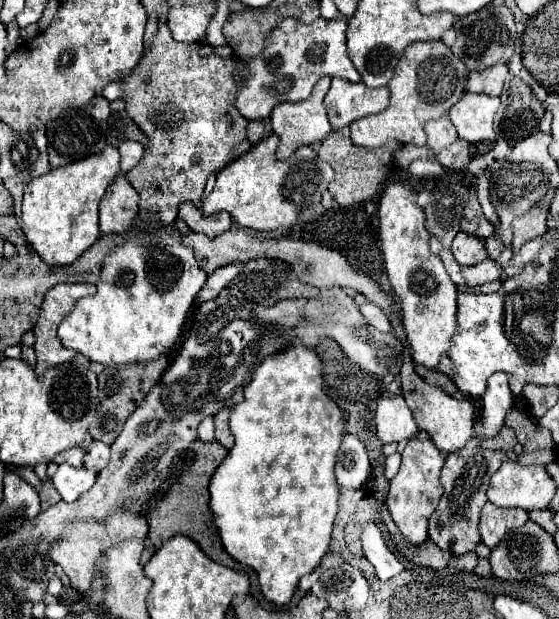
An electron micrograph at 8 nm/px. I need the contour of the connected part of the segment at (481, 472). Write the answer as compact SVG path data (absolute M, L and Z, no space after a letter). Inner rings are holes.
M464 447L446 457L442 477L440 477L444 485L444 495L434 515L430 517L430 539L442 551L460 557L474 551L474 547L480 543L480 533L478 533L480 509L488 501L486 489L488 489L490 475L504 463L504 459L510 459L510 455L504 455L502 451L490 451L484 447Z

